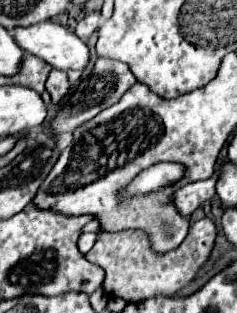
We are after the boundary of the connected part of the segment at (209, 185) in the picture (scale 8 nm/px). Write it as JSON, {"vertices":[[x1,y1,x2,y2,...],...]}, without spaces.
{"vertices":[[213,175,207,181,189,183,173,193,171,201,181,217,185,217,185,219,191,217,199,205,203,205,205,201,211,201,215,197,215,179,217,179,217,175]]}

